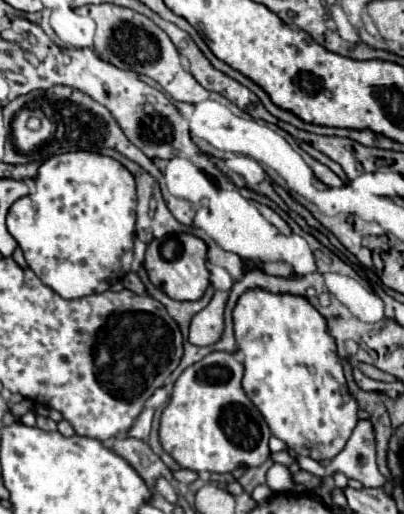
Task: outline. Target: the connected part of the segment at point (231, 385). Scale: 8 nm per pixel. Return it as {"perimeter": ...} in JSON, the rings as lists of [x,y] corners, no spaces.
{"perimeter":[[[211,352],[201,362],[189,366],[179,380],[175,382],[171,400],[161,414],[159,438],[165,452],[169,452],[181,468],[193,472],[233,472],[239,466],[261,466],[269,458],[269,438],[271,430],[257,410],[257,406],[249,400],[245,390],[241,388],[243,364],[235,360],[229,352]]]}

